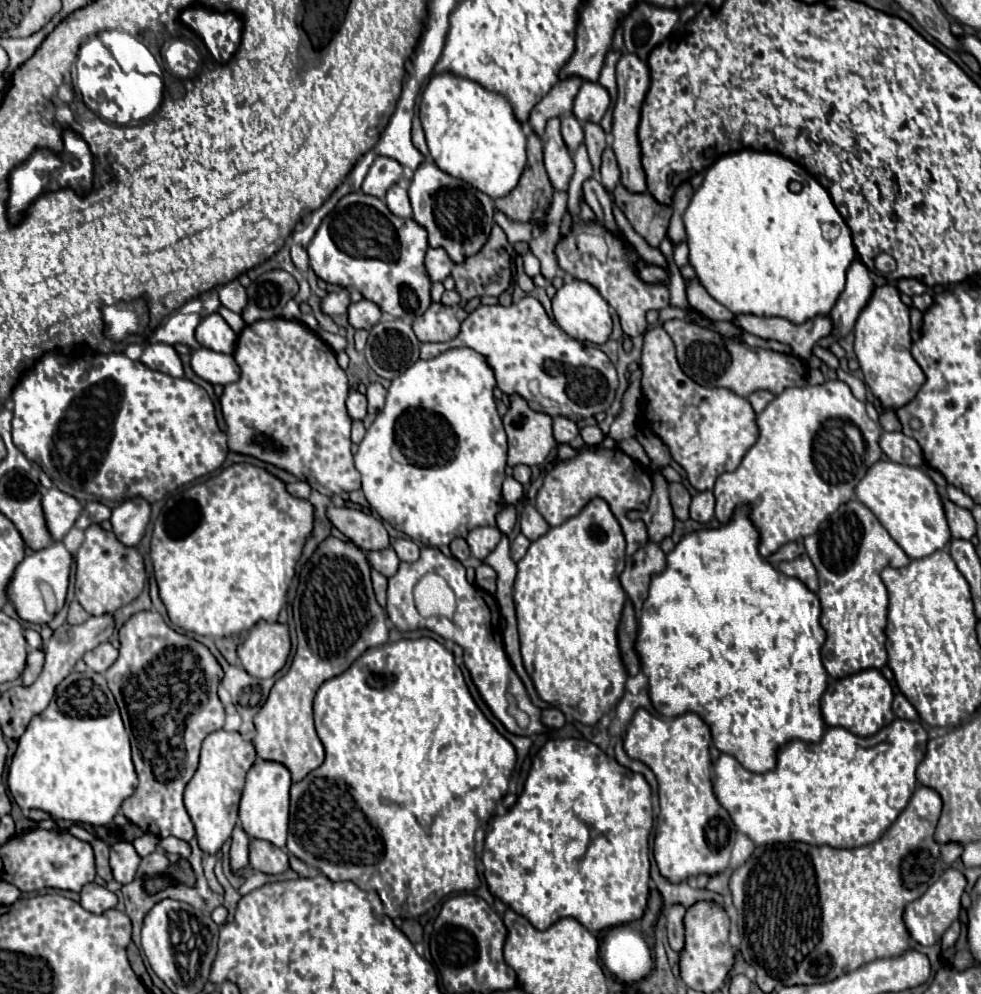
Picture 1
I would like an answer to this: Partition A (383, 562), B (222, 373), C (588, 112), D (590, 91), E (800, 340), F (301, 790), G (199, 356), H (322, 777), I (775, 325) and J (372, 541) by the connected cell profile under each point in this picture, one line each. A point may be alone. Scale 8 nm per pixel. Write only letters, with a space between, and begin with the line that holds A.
A
B G
C D
E I
F H
J

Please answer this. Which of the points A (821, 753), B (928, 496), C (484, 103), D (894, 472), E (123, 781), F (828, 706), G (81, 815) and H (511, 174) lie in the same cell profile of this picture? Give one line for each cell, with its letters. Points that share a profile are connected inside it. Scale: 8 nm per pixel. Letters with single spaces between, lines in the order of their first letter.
A
B D
C H
E G
F

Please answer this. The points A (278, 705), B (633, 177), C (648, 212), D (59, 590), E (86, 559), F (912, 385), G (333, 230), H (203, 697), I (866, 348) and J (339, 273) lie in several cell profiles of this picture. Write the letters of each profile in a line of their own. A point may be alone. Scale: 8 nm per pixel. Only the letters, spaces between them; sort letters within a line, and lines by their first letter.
A
B
C
D
E
F I
G J
H

